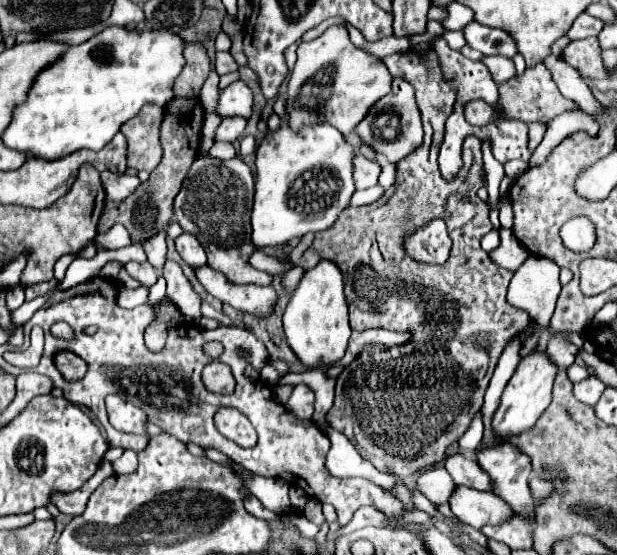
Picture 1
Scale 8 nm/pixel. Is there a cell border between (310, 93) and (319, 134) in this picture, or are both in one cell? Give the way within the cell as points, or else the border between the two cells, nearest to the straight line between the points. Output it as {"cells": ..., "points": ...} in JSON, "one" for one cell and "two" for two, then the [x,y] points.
{"cells":"two","points":[[286,119],[289,128],[294,133],[299,133],[303,128],[308,128],[317,124],[328,124],[329,126],[336,128],[346,138]]}

